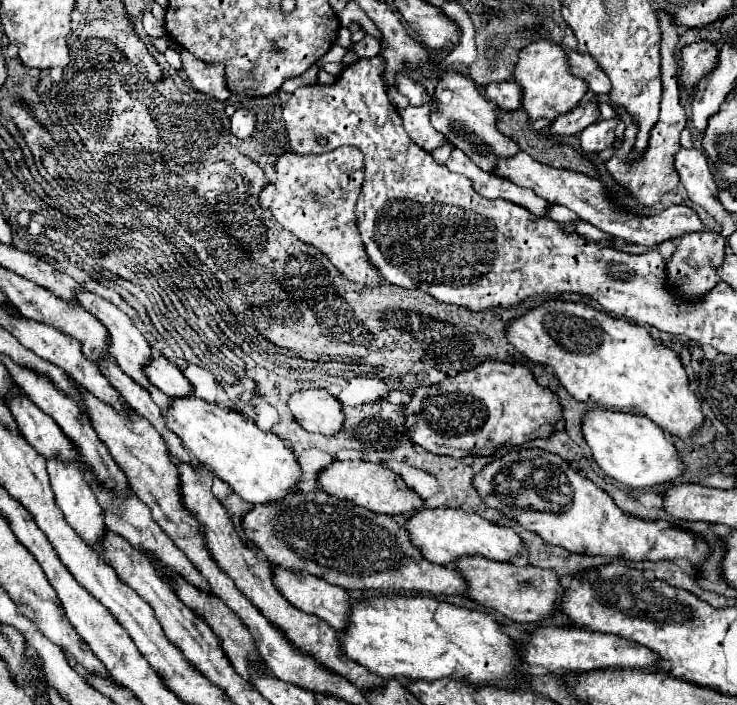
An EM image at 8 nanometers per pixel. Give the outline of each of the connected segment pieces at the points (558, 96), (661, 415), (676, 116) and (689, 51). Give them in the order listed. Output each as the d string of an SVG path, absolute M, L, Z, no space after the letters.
M544 39L534 41L520 51L514 67L514 79L522 87L522 109L528 113L530 121L536 121L542 117L546 117L548 121L554 121L558 115L572 111L588 89L586 83L582 83L582 79L570 75L564 49Z
M552 299L512 321L508 339L534 363L552 367L576 401L640 413L680 439L690 439L704 423L700 401L690 391L680 355L654 341L642 325L610 317L582 303Z
M658 13L660 23L662 23L662 103L660 103L660 117L658 123L654 125L652 133L650 133L650 151L646 151L646 159L642 159L642 163L634 163L634 167L626 165L626 155L630 151L630 147L634 147L634 139L636 139L636 129L634 123L630 123L624 131L624 139L620 143L620 147L614 149L614 155L606 161L606 169L608 173L614 177L614 181L618 185L622 185L626 189L626 193L642 203L644 207L652 207L654 203L660 201L660 197L664 197L668 191L676 189L678 185L678 171L674 167L674 155L680 147L680 131L686 127L686 113L680 105L680 95L678 95L678 79L676 79L676 67L678 67L678 59L676 59L676 43L678 43L678 31L676 31L676 23L670 19L670 15L666 13Z
M712 39L686 45L680 51L680 81L686 93L692 93L694 85L718 67L718 43Z

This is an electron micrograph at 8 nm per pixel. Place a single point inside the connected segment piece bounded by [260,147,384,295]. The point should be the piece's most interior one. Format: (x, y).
(304, 183)

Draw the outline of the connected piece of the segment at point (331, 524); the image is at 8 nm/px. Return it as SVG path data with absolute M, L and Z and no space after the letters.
M298 491L290 493L282 503L254 505L242 519L242 527L272 565L310 573L348 591L404 589L430 595L464 595L468 591L460 571L430 563L396 519L372 513L324 491Z

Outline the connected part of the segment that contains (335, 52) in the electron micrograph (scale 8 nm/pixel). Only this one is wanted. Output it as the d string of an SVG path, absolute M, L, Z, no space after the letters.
M336 43L336 45L334 45L334 47L332 47L324 57L322 57L322 61L318 61L316 65L318 65L318 67L322 67L324 63L342 63L342 59L344 59L344 55L346 55L346 53L348 53L348 51L346 51L342 45L338 45L338 43Z

